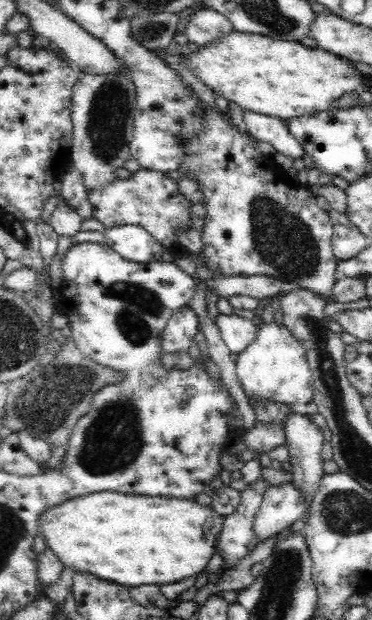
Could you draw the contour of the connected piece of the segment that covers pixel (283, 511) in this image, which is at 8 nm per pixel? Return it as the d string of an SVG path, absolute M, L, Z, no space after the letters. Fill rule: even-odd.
M294 482L271 485L254 517L254 532L258 542L278 533L307 513L306 496Z

